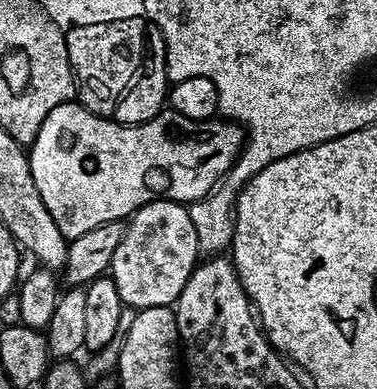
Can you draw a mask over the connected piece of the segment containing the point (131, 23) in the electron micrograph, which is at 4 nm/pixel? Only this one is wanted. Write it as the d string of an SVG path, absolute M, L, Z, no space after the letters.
M143 16L125 18L121 22L105 22L93 26L71 28L66 33L67 61L71 63L71 73L75 75L78 103L98 116L110 117L114 113L117 102L127 92L127 87L139 69L143 67L143 43L147 37L149 24Z

